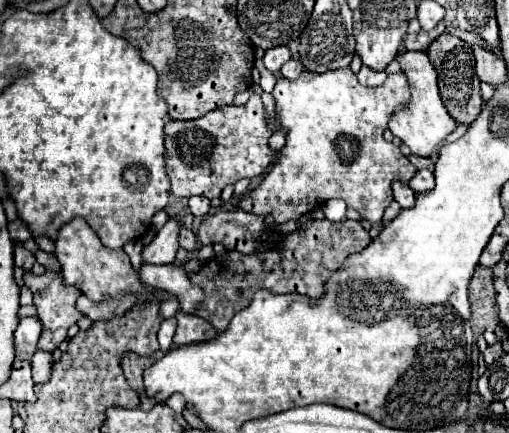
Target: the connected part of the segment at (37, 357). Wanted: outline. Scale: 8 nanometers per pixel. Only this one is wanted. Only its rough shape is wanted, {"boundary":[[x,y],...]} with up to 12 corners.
{"boundary":[[38,349],[32,359],[36,383],[48,381],[52,353]]}

